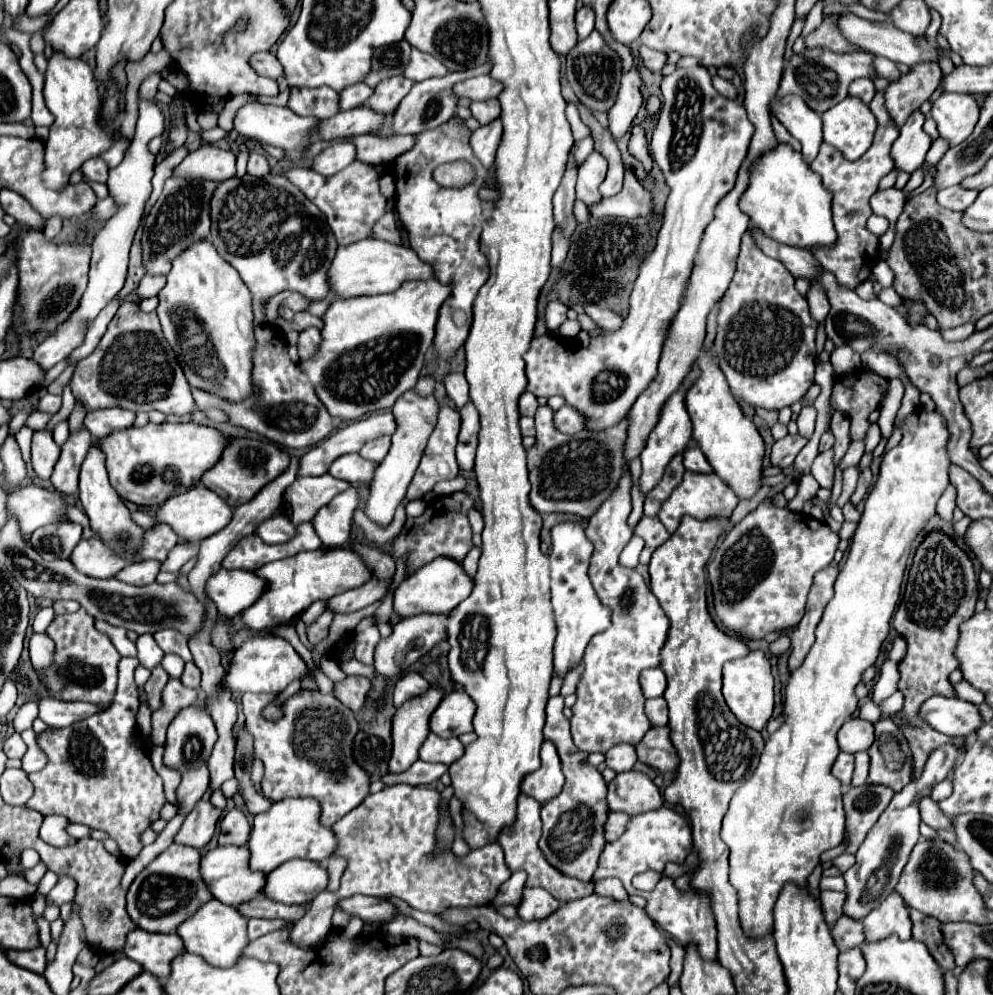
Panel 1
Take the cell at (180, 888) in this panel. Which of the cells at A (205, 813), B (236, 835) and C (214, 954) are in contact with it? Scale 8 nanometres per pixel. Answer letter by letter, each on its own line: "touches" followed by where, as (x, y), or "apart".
A: touches (186, 845)
B: apart
C: touches (192, 913)

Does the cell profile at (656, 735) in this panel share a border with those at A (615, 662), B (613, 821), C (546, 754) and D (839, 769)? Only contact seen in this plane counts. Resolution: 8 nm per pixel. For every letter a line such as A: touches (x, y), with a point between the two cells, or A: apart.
A: touches (643, 736)
B: apart
C: apart
D: apart

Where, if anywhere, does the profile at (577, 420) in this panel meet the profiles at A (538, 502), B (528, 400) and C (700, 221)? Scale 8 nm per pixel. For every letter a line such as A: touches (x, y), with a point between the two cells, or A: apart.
A: touches (562, 431)
B: apart
C: touches (579, 411)

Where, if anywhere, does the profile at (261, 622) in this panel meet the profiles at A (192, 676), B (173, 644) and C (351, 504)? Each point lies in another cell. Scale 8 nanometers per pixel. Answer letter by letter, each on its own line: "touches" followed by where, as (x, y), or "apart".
A: apart
B: apart
C: touches (329, 548)

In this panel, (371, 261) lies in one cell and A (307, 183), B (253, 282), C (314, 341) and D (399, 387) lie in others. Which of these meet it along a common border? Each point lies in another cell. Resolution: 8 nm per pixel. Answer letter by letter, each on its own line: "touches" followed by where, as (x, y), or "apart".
A: touches (355, 241)
B: touches (327, 270)
C: apart
D: touches (384, 293)

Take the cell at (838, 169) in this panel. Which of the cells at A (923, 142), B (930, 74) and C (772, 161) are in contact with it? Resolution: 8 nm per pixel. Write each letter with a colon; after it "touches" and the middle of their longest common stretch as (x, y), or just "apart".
A: touches (891, 146)
B: touches (888, 111)
C: touches (830, 209)

